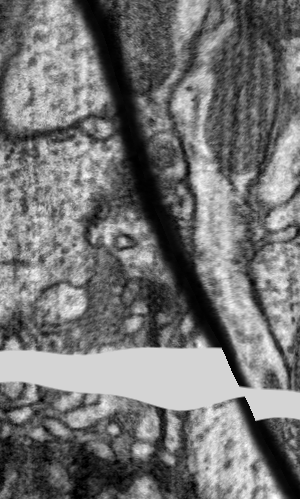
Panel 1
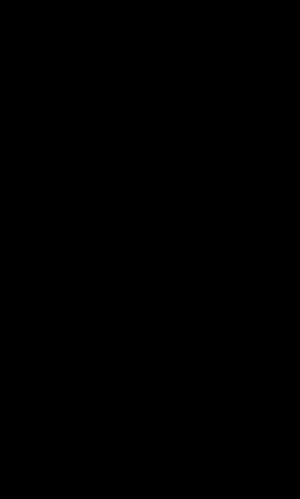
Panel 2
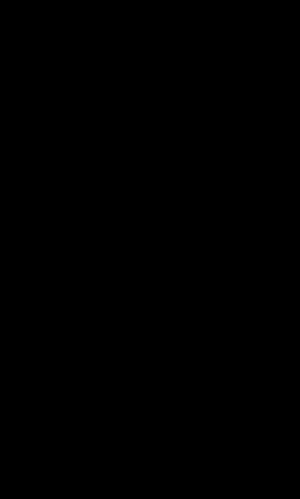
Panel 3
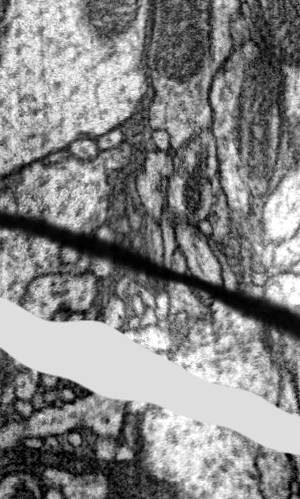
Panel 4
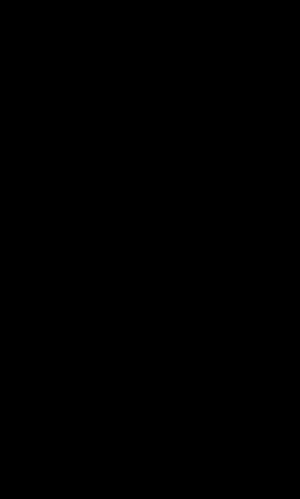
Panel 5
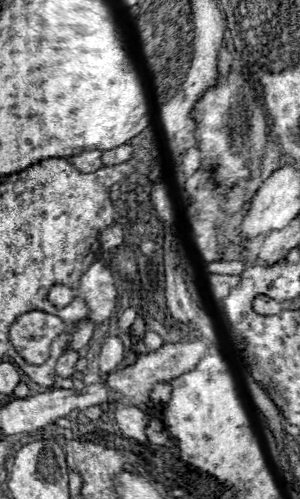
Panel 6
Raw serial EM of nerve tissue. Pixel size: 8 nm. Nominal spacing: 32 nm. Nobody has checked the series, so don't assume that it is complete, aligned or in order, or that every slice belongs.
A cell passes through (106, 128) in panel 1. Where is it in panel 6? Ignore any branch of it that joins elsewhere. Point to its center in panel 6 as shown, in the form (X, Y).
(88, 163)

